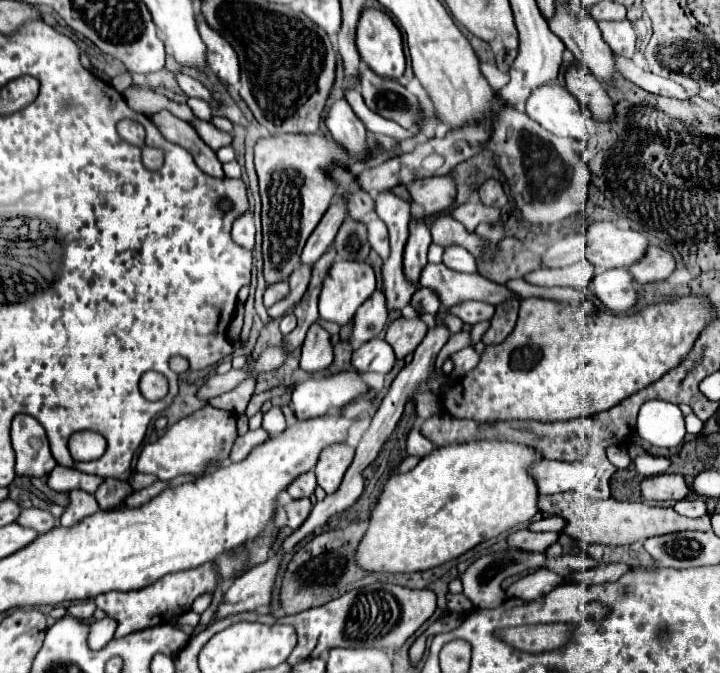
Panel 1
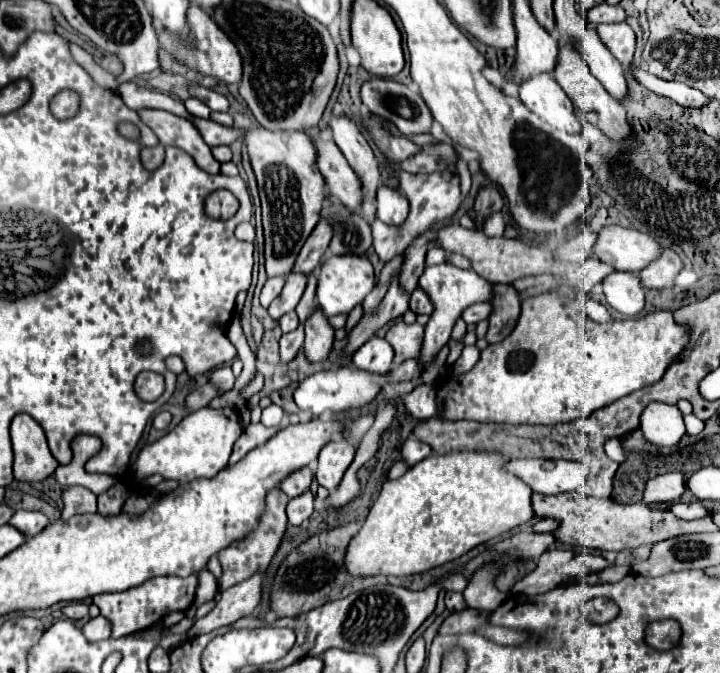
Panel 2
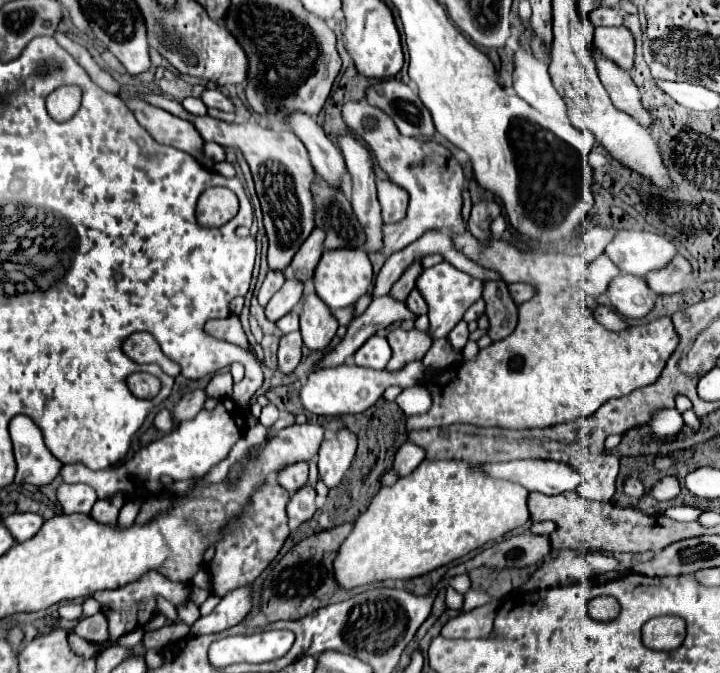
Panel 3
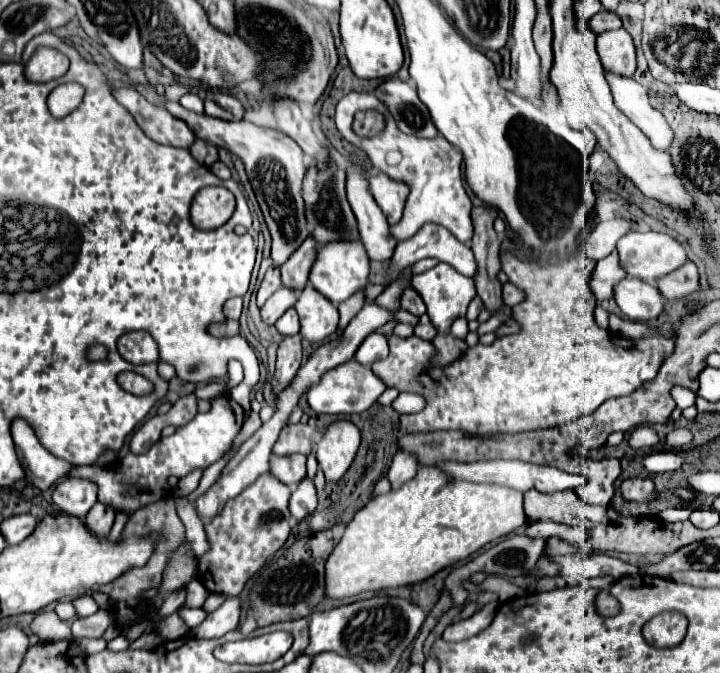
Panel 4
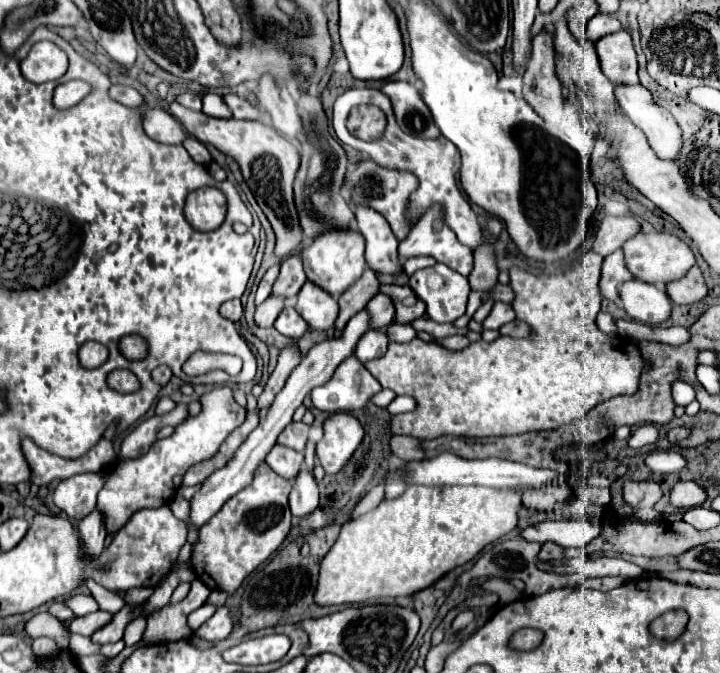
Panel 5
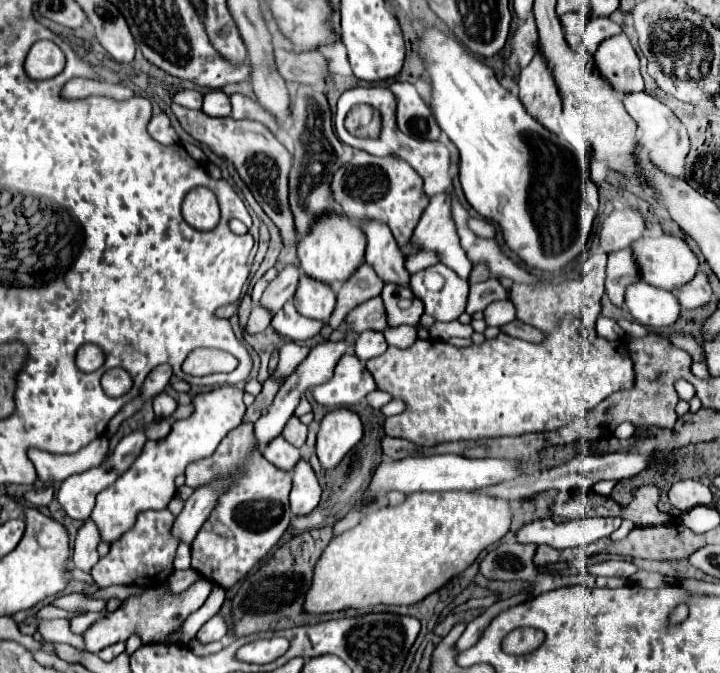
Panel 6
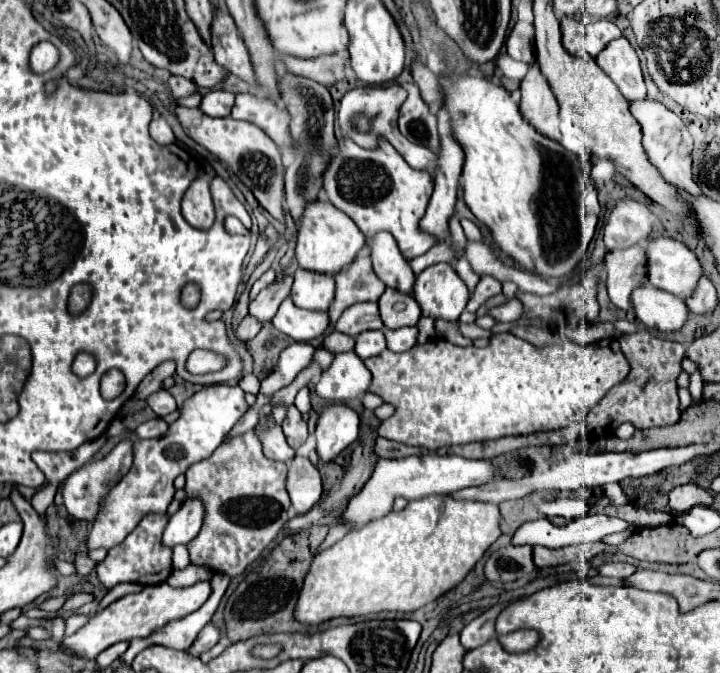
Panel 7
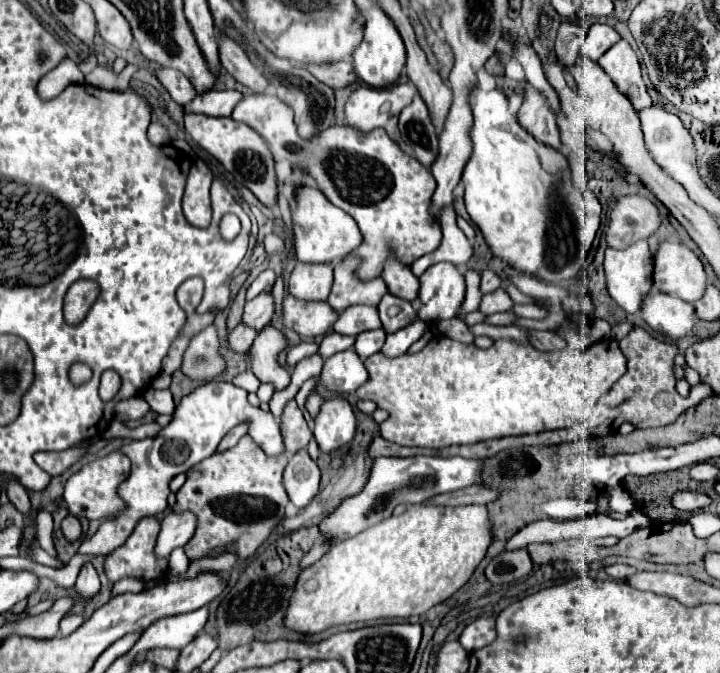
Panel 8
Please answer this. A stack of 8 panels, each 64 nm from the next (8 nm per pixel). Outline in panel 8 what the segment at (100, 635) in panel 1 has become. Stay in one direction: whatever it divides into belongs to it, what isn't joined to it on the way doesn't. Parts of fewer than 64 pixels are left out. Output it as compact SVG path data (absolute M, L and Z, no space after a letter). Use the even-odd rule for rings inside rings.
M68 614L68 616L64 616L62 622L60 622L60 634L62 634L62 636L72 634L82 622L84 622L82 616L76 616L76 614Z

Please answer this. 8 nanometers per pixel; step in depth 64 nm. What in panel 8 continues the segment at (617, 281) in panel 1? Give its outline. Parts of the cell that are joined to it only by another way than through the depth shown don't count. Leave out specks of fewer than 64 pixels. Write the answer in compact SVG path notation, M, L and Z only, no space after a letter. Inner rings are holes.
M650 290L642 302L644 322L668 338L682 338L694 326L694 306L672 294Z

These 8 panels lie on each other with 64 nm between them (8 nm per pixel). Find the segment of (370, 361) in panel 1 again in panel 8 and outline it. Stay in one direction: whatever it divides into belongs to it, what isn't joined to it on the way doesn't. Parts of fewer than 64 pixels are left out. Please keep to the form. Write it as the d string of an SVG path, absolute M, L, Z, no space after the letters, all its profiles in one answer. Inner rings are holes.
M382 328L380 330L368 330L368 332L356 336L354 350L356 350L356 354L362 360L366 360L368 356L372 356L372 354L376 354L376 352L382 350L384 340L386 340L386 332Z

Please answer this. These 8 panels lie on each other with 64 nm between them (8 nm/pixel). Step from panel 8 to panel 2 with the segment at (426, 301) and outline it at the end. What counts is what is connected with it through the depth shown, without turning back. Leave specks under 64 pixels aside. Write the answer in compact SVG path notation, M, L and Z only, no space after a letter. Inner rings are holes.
M444 262L440 266L426 266L426 270L420 276L418 284L420 284L422 290L430 292L430 300L434 302L434 312L430 314L430 322L426 324L426 336L424 336L424 342L422 342L420 356L418 356L420 368L426 368L432 362L432 358L436 358L436 354L442 350L442 346L448 344L452 326L460 318L462 310L466 306L474 304L474 302L488 302L488 300L492 300L492 282L484 280L474 270L460 270L460 268L448 266Z

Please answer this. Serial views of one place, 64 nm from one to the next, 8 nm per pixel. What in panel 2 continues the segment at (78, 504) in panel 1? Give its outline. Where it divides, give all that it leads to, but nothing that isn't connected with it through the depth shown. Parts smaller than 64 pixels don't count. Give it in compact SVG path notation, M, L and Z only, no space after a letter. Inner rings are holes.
M72 486L66 488L62 494L64 508L62 508L62 520L70 520L76 514L86 514L86 512L96 512L96 494L82 486Z

